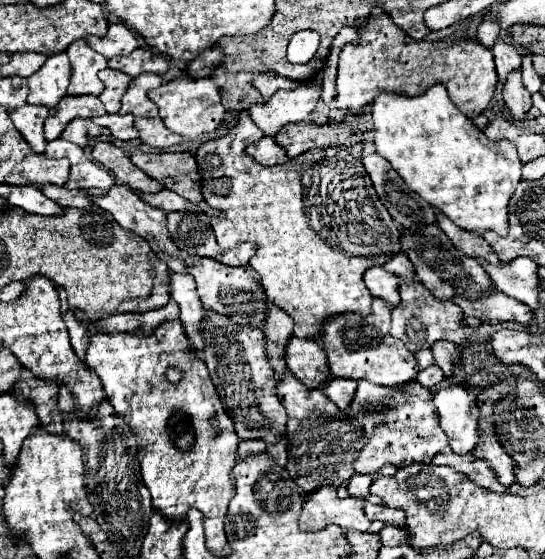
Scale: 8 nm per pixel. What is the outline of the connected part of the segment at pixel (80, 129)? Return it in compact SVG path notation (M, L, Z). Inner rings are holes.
M71 120L61 136L79 146L87 146L93 136L103 136L103 134L109 136L109 130L95 126L91 120Z

